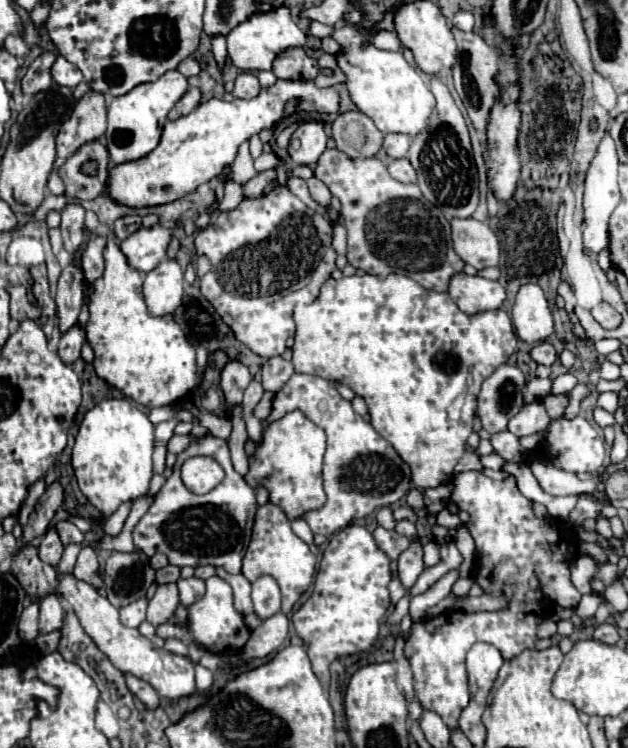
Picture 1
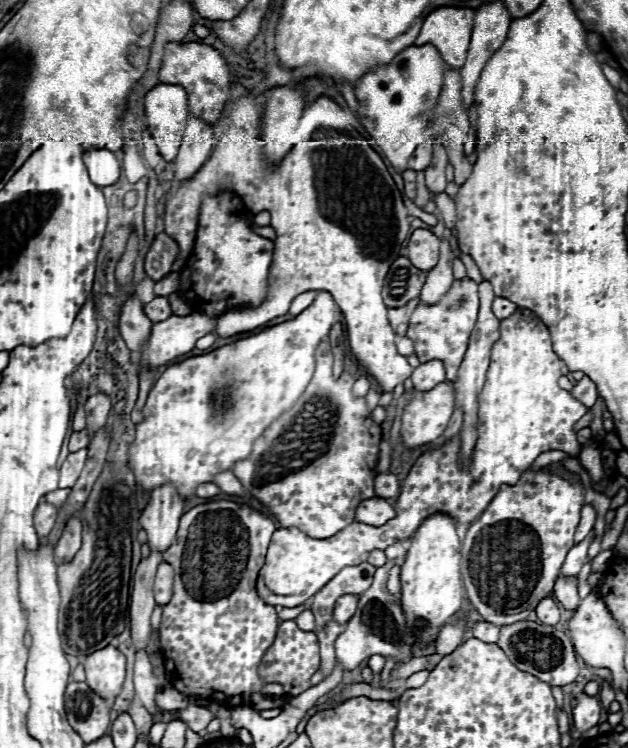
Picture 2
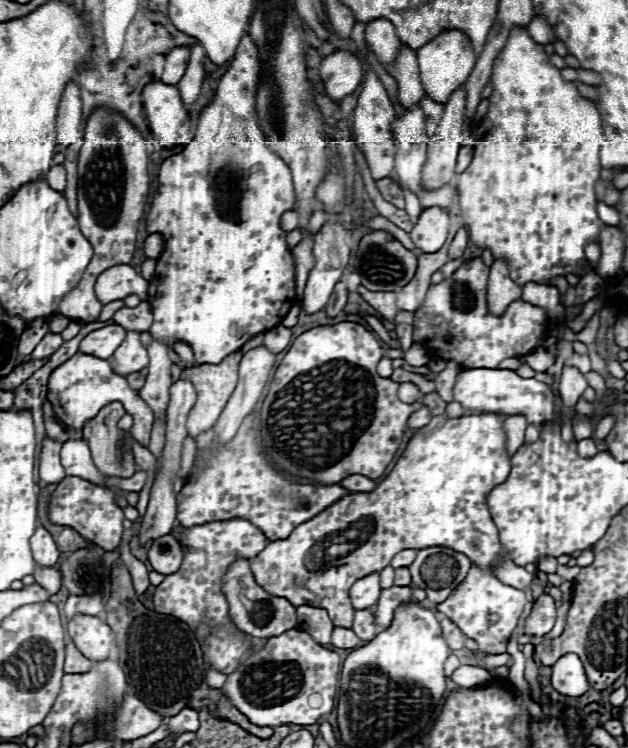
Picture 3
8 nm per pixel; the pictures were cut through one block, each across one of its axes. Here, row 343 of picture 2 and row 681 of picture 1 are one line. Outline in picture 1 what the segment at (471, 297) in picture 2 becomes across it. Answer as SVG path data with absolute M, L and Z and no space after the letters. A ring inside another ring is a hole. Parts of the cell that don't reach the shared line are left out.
M462 472L454 476L454 490L452 502L470 514L468 530L476 542L476 566L472 572L474 582L490 596L504 598L506 608L494 612L448 612L448 616L436 616L432 620L414 622L410 634L406 638L404 656L410 662L414 674L414 690L424 710L434 710L450 730L458 728L458 718L470 700L468 692L468 672L466 672L466 652L474 642L488 642L494 644L506 660L518 656L520 652L534 648L538 636L538 624L526 624L528 614L540 614L538 608L542 606L562 606L562 608L576 608L580 602L580 592L574 588L570 580L570 564L576 556L574 540L554 518L536 518L534 502L524 498L516 486L516 478L508 476L502 482L494 482L480 472Z

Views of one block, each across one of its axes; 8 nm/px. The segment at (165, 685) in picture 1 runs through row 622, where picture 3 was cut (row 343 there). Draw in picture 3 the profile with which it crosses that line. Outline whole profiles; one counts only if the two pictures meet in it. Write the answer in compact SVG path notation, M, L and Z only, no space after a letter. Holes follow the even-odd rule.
M118 324L100 328L90 332L82 342L80 342L80 352L84 354L92 354L96 358L112 358L114 350L126 340L126 330Z

